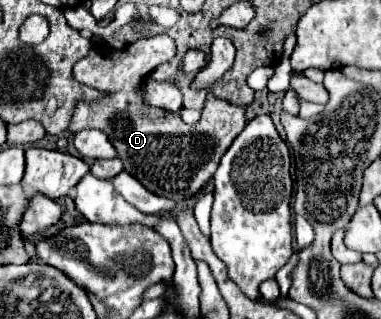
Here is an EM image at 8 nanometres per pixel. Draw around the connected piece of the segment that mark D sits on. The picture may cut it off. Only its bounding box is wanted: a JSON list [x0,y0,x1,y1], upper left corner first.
[70,34,246,204]

